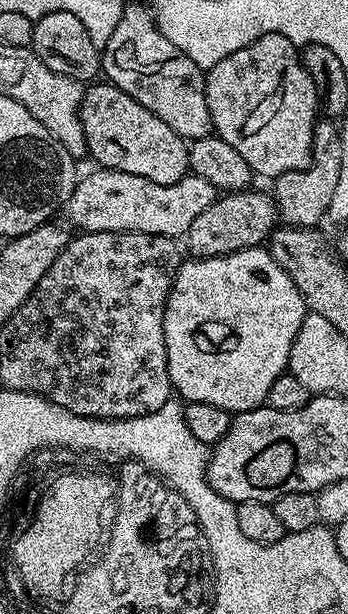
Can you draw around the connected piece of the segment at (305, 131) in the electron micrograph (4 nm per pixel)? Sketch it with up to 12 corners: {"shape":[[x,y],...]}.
{"shape":[[281,33],[206,72],[214,134],[256,176],[311,164],[321,104]]}

